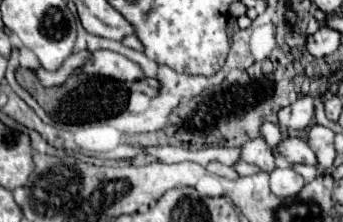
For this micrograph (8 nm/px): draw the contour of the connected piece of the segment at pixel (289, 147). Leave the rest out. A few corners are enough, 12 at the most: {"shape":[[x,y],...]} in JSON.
{"shape":[[297,137],[283,139],[273,153],[291,165],[317,165],[311,147]]}

